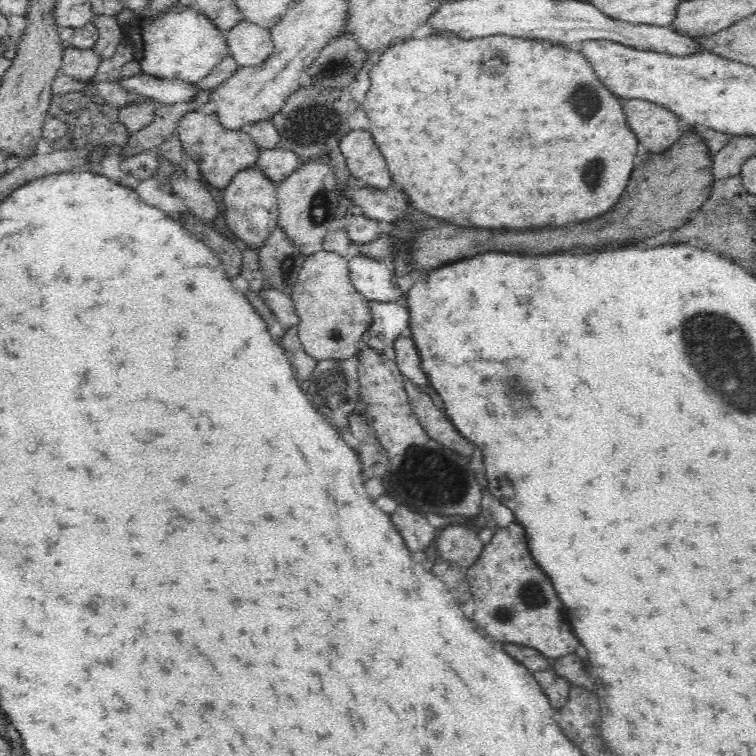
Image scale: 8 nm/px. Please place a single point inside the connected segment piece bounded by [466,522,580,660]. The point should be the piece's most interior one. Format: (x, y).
(515, 601)

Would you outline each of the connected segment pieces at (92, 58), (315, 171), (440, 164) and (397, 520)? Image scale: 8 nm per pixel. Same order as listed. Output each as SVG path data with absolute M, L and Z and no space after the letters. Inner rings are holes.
M68 46L64 49L60 72L78 80L91 80L100 62L94 49Z
M318 160L304 164L276 186L276 192L279 208L278 225L284 231L284 236L292 243L292 248L296 248L304 258L321 251L327 231L336 224L340 197L332 168Z
M428 33L423 39L410 38L390 45L378 56L378 60L368 73L369 80L372 82L369 83L365 97L361 100L360 108L368 114L370 132L374 136L374 142L382 150L384 158L388 162L394 185L408 196L410 206L412 205L420 212L426 212L431 220L436 216L436 218L444 218L451 224L464 226L464 228L474 226L474 228L496 228L496 230L500 230L500 228L526 230L526 228L540 228L540 226L550 226L550 224L564 226L568 222L574 222L576 225L579 222L592 220L601 214L606 214L618 205L625 186L628 184L628 178L634 170L632 160L636 156L639 142L626 124L624 111L620 108L620 100L614 96L614 93L608 92L608 88L596 77L596 73L592 72L588 61L576 52L576 46L562 47L552 44L552 41L538 41L508 35L468 39L460 42L458 37L436 36L436 33ZM482 90L490 90L490 92L502 90L502 94L510 92L510 96L464 96L464 94L476 94Z
M404 504L396 508L396 512L392 514L392 522L398 528L398 532L402 534L410 552L426 550L432 544L432 540L436 538L435 528L428 523L426 515L418 514Z

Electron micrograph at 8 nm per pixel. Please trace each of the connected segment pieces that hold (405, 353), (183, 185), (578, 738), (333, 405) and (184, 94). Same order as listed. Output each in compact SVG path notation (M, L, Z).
M398 334L396 340L392 342L392 350L395 354L391 355L396 360L403 376L423 389L430 388L428 377L420 366L418 349L414 346L414 340L410 334Z
M180 170L170 174L168 179L170 179L171 194L182 198L193 212L196 221L203 220L209 223L217 218L218 206L204 181L183 178Z
M571 685L568 702L555 711L553 721L572 738L574 744L582 744L588 734L582 734L582 728L592 726L598 720L598 696L584 688Z
M357 355L351 356L343 361L317 361L317 367L308 381L302 382L304 394L308 394L308 401L332 422L336 428L349 426L349 418L352 410L356 408L361 400L360 385L357 377Z
M139 72L129 78L116 78L114 82L120 87L132 91L141 97L146 97L159 103L176 104L176 102L188 102L196 96L196 89L192 83L178 79L164 80L149 74Z

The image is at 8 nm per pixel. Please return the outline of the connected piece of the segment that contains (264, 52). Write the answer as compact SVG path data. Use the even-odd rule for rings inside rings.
M251 20L236 23L226 32L226 37L235 66L256 66L274 50L270 29Z

